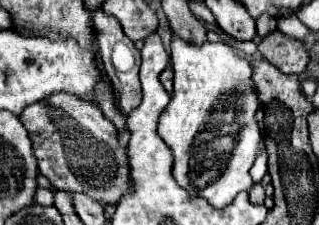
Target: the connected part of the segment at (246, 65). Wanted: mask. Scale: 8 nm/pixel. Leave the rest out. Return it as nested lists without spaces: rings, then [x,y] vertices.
[[[173,35],[171,65],[175,73],[175,91],[171,103],[159,119],[159,135],[173,151],[173,177],[191,195],[205,197],[213,207],[225,207],[235,199],[239,191],[248,191],[254,184],[253,179],[249,177],[249,169],[255,161],[259,147],[263,145],[263,133],[255,119],[261,101],[253,83],[251,59],[239,57],[235,49],[223,41],[205,41],[201,45],[195,45]]]

